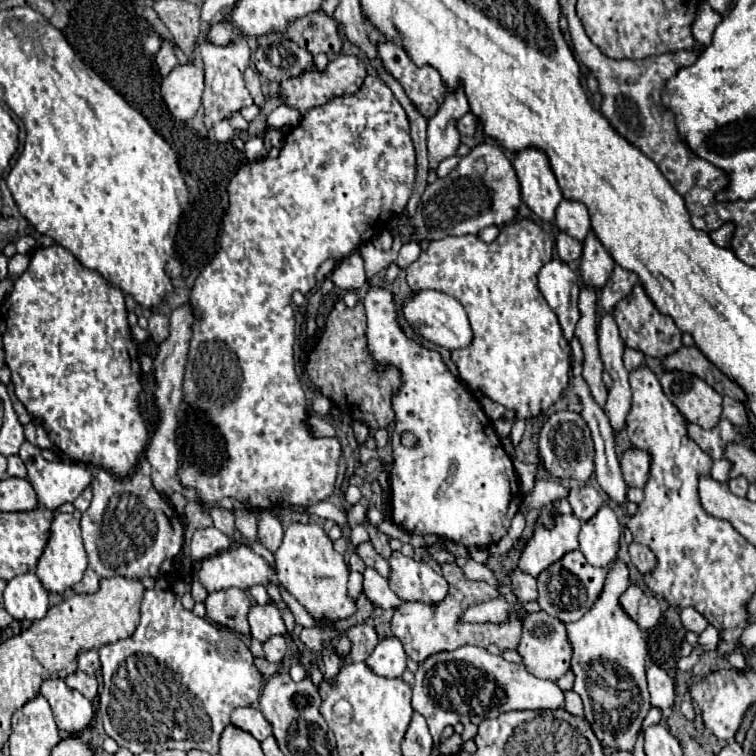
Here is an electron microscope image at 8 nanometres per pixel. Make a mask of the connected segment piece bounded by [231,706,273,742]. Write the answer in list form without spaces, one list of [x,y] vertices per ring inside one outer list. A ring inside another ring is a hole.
[[[245,706],[245,708],[237,708],[233,714],[231,714],[231,724],[247,730],[249,734],[253,734],[257,740],[265,740],[273,728],[271,724],[265,720],[265,716],[261,714],[259,708],[253,708],[253,706]]]

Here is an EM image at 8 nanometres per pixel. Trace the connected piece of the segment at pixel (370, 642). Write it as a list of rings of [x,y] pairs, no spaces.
[[[367,624],[351,626],[345,632],[345,636],[349,636],[349,642],[351,642],[351,648],[343,658],[345,662],[363,662],[363,660],[367,660],[367,656],[373,652],[373,648],[379,642],[375,630]]]

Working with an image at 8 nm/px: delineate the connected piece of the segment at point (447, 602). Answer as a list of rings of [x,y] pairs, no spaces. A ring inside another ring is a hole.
[[[445,562],[441,566],[441,570],[443,570],[445,580],[449,582],[449,594],[445,596],[445,600],[441,600],[437,604],[403,602],[393,612],[391,634],[403,642],[407,656],[411,660],[415,660],[417,664],[421,664],[429,656],[443,652],[443,650],[455,650],[465,644],[487,648],[493,642],[499,646],[501,652],[517,650],[517,644],[521,638],[521,620],[517,620],[517,616],[509,616],[509,620],[505,620],[505,624],[461,624],[461,612],[465,612],[465,608],[493,600],[499,596],[499,592],[493,586],[489,586],[487,582],[467,580],[463,576],[463,570],[455,562]]]

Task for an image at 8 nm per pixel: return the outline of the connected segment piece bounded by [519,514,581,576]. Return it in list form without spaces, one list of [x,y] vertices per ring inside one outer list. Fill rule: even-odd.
[[[555,514],[553,528],[545,528],[537,520],[533,526],[533,534],[519,556],[521,570],[525,570],[531,576],[539,576],[541,570],[557,562],[569,550],[577,550],[579,530],[581,530],[581,520],[575,514],[569,516]]]

